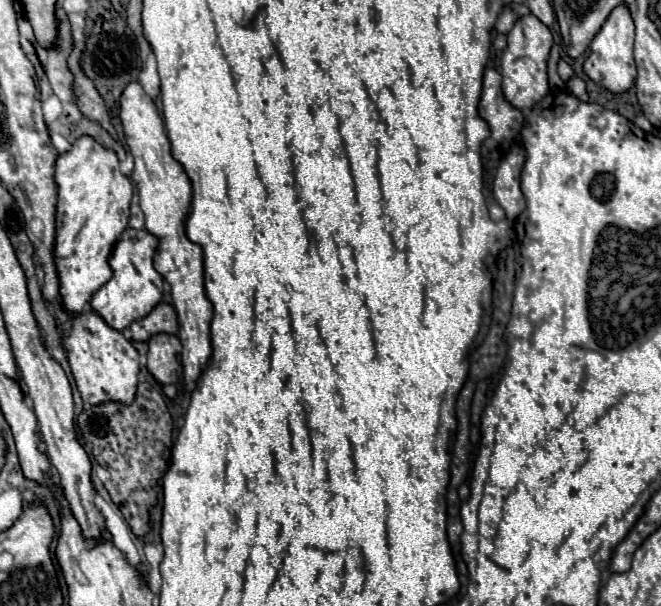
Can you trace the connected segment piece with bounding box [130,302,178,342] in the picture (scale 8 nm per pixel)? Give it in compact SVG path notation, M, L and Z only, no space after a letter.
M158 304L148 316L142 320L132 322L130 326L132 338L146 342L150 336L166 332L166 334L178 334L178 316L176 310L170 304Z

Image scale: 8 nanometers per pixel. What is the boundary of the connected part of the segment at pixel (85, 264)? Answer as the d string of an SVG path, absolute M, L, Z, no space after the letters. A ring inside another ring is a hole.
M80 136L70 152L58 156L54 182L58 188L54 266L60 280L60 302L70 316L78 316L86 310L94 290L110 280L108 256L130 216L132 182L120 172L116 154L90 136Z

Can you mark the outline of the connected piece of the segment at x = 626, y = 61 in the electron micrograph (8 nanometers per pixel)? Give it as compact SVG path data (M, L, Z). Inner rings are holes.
M622 4L618 6L618 10L614 10L614 14L610 14L602 30L594 36L594 42L590 44L590 54L582 66L584 74L612 94L628 92L636 78L636 64L634 64L632 48L634 48L634 22L630 18L630 12Z

